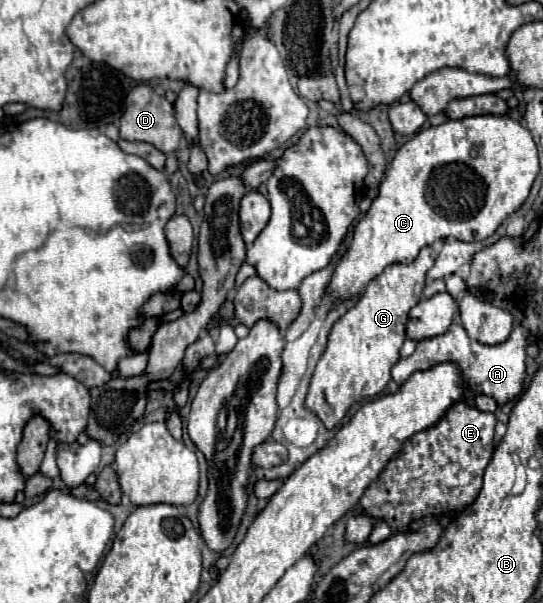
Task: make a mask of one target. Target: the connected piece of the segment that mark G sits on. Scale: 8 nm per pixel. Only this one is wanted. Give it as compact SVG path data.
M431 247L421 249L417 259L409 265L389 265L381 275L377 275L365 287L359 301L341 319L335 321L335 325L329 333L327 349L315 367L315 373L313 373L313 379L309 385L309 393L305 399L305 407L313 415L317 415L327 429L335 429L337 423L341 423L341 419L345 417L345 413L349 411L349 407L353 403L365 399L365 395L379 395L387 387L387 383L391 381L391 367L399 361L399 349L401 349L403 341L407 339L407 335L405 335L407 313L421 299L425 275L431 267L433 267Z

